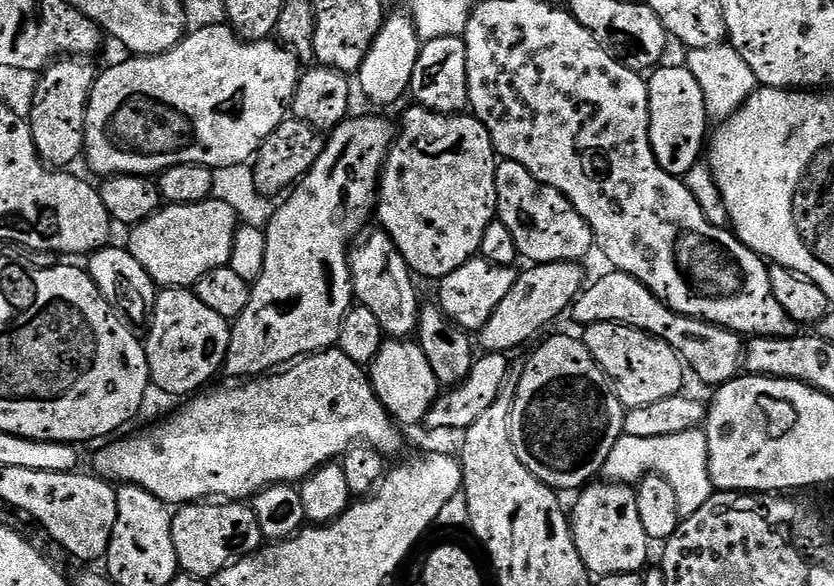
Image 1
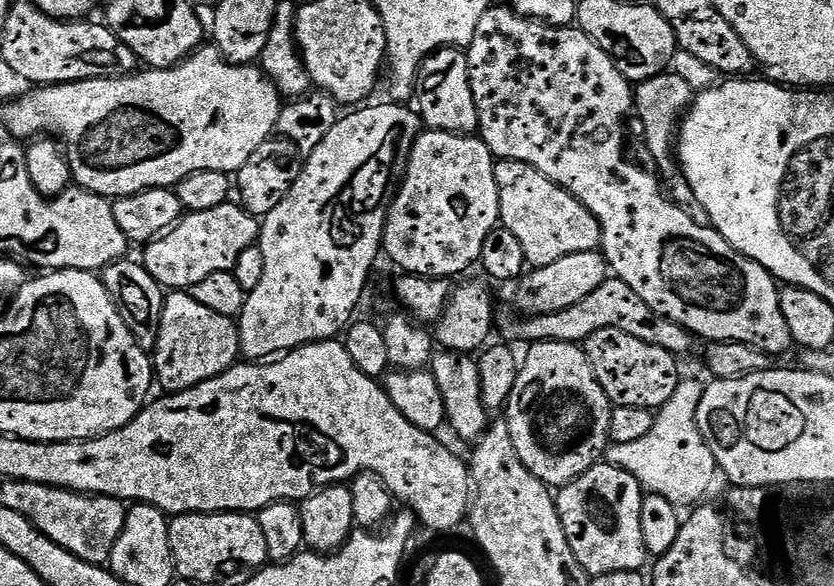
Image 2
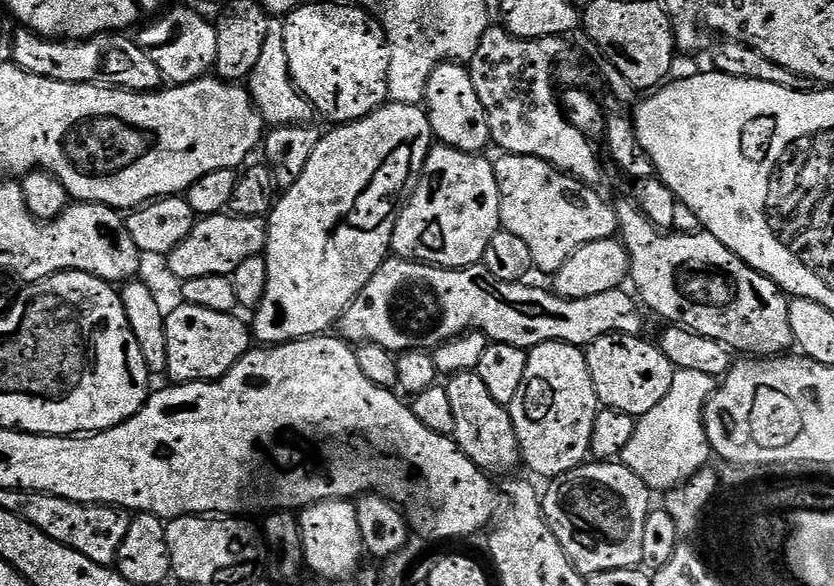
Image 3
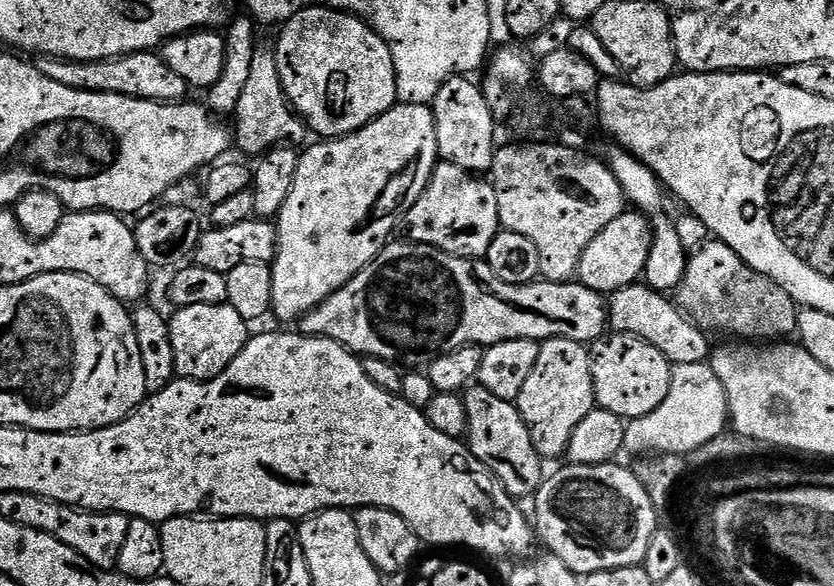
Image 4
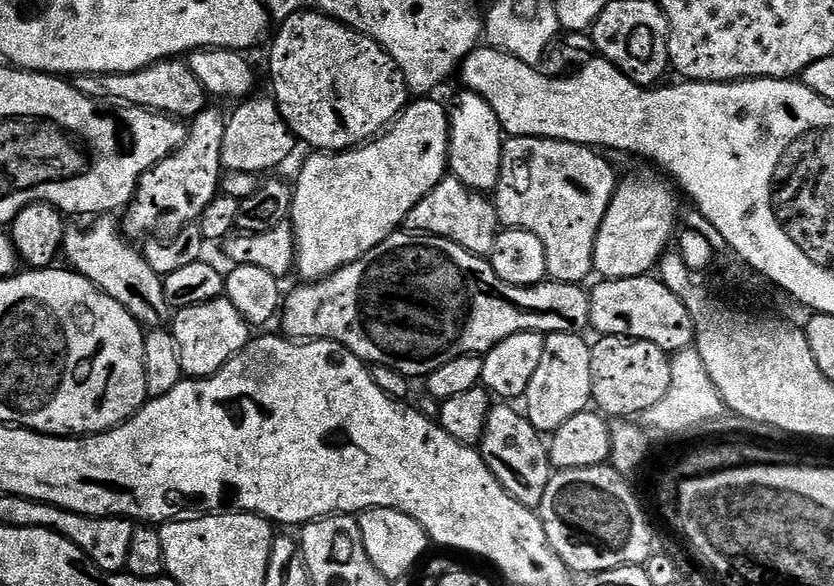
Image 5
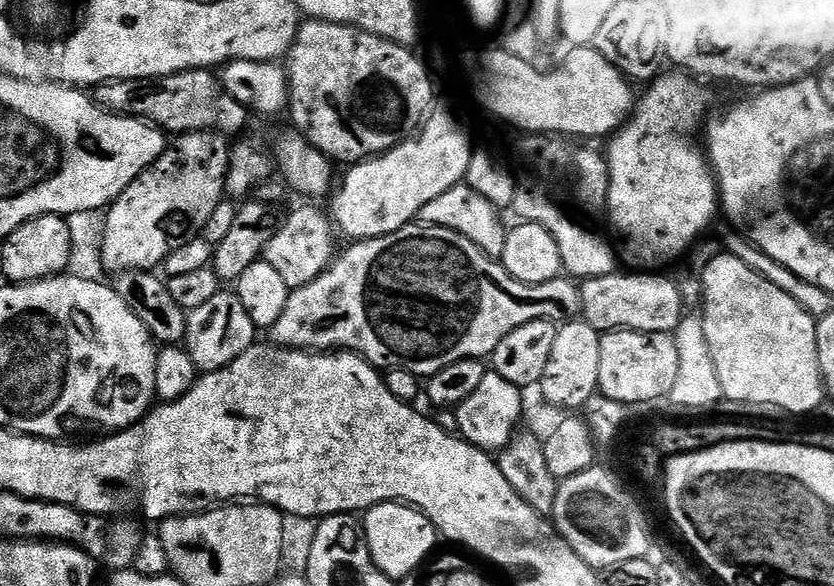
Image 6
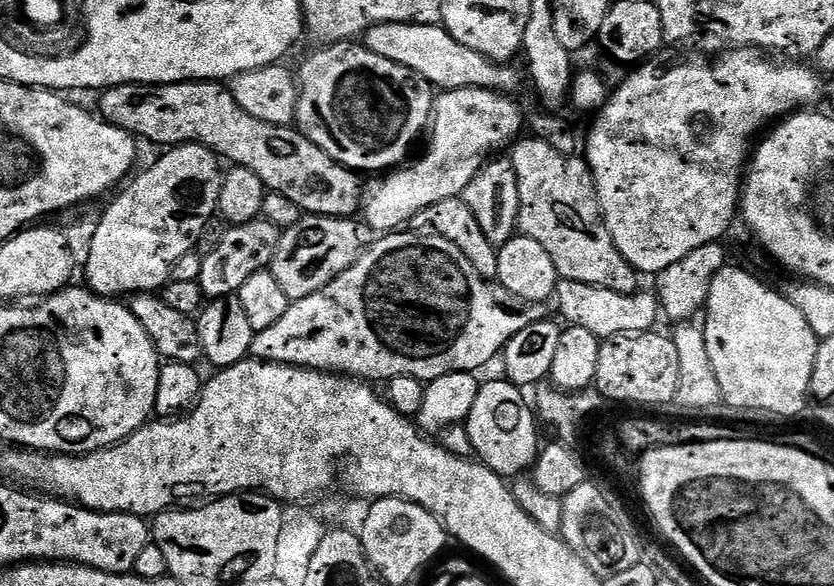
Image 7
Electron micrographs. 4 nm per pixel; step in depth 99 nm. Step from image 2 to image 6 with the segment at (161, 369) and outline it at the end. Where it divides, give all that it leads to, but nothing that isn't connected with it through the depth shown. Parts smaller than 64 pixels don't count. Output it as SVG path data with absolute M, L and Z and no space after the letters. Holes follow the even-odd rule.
M221 290L214 294L214 298L210 298L210 302L187 313L182 347L194 362L197 373L217 372L230 366L234 358L253 347L257 343L256 335L257 326L250 322L250 316L246 314L246 308L238 302L235 291Z

